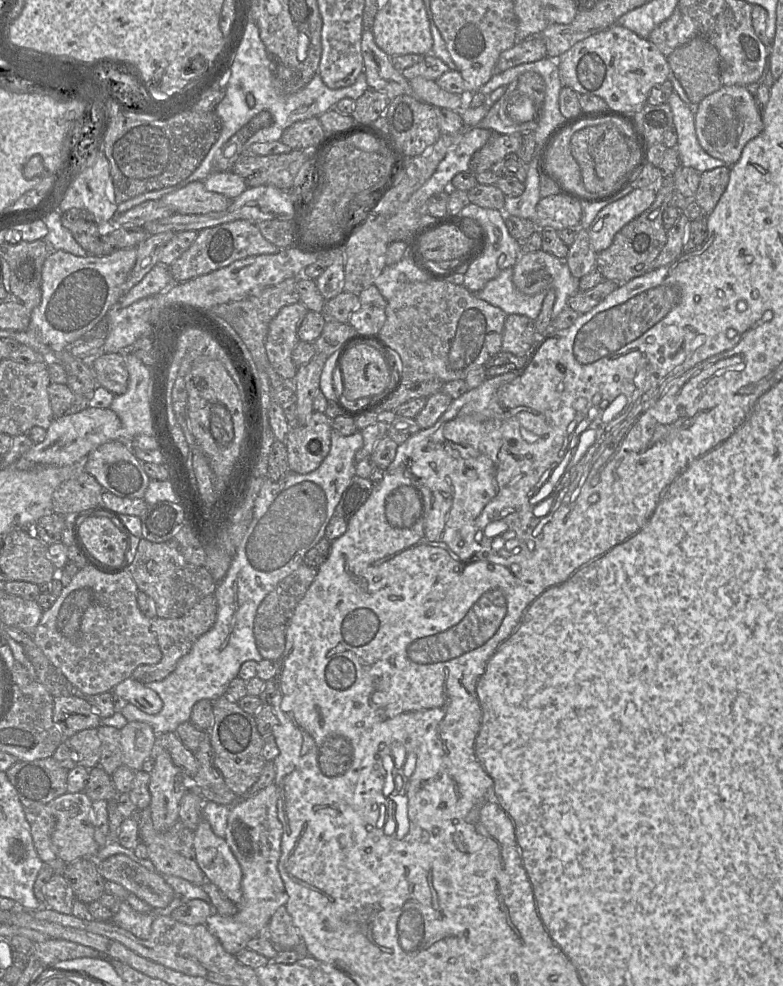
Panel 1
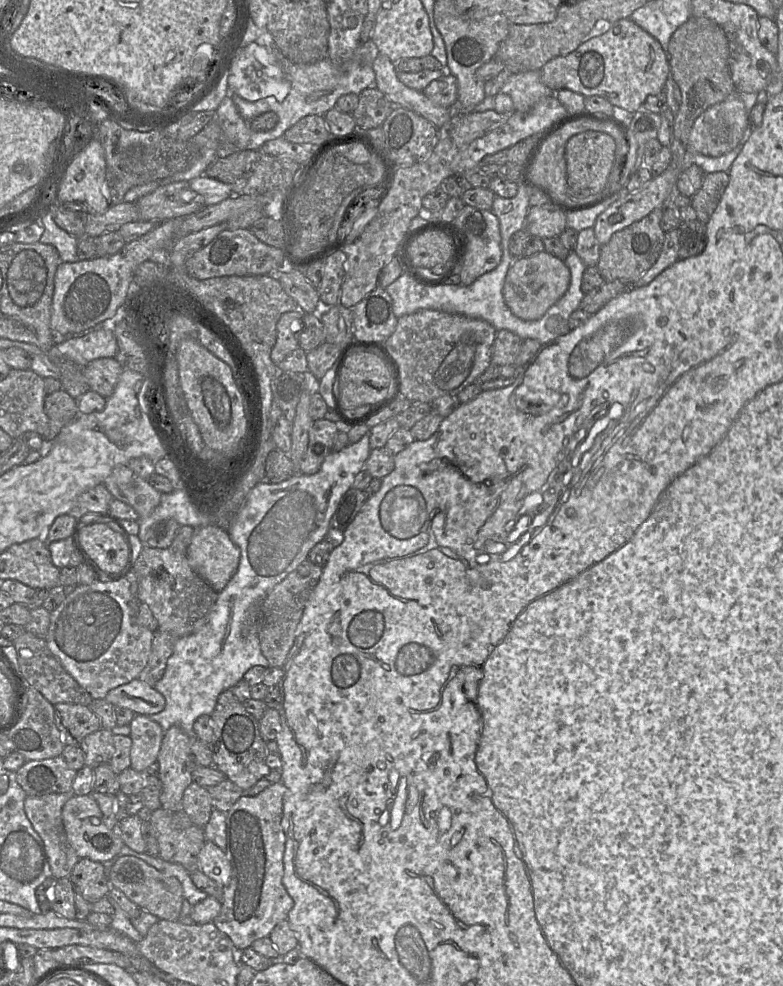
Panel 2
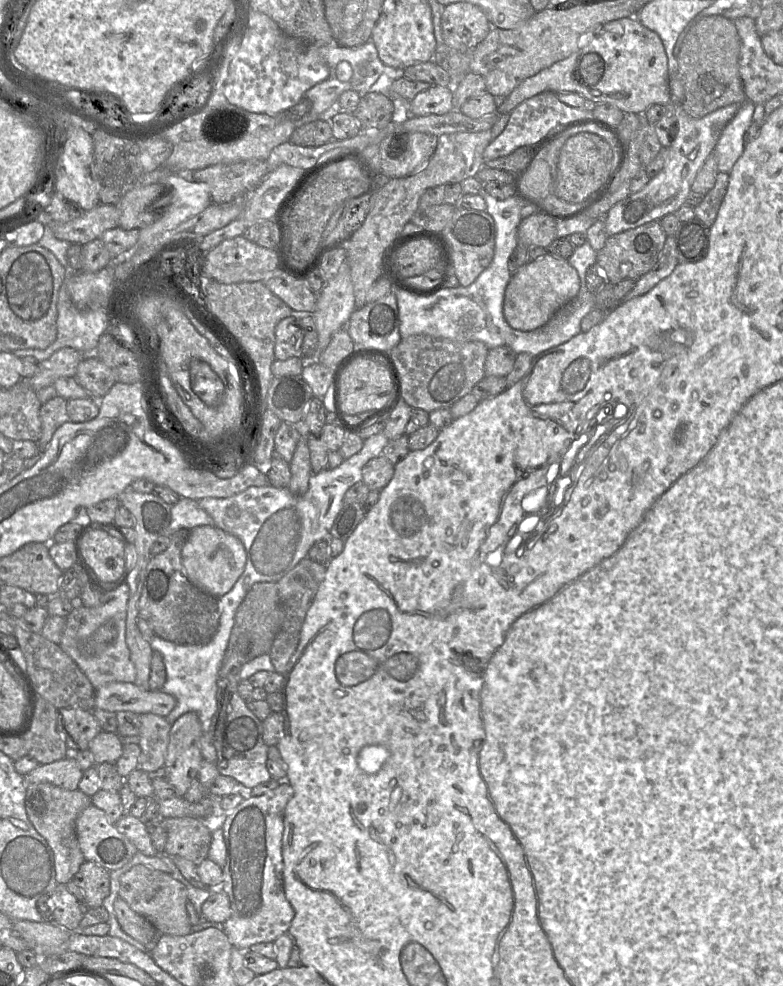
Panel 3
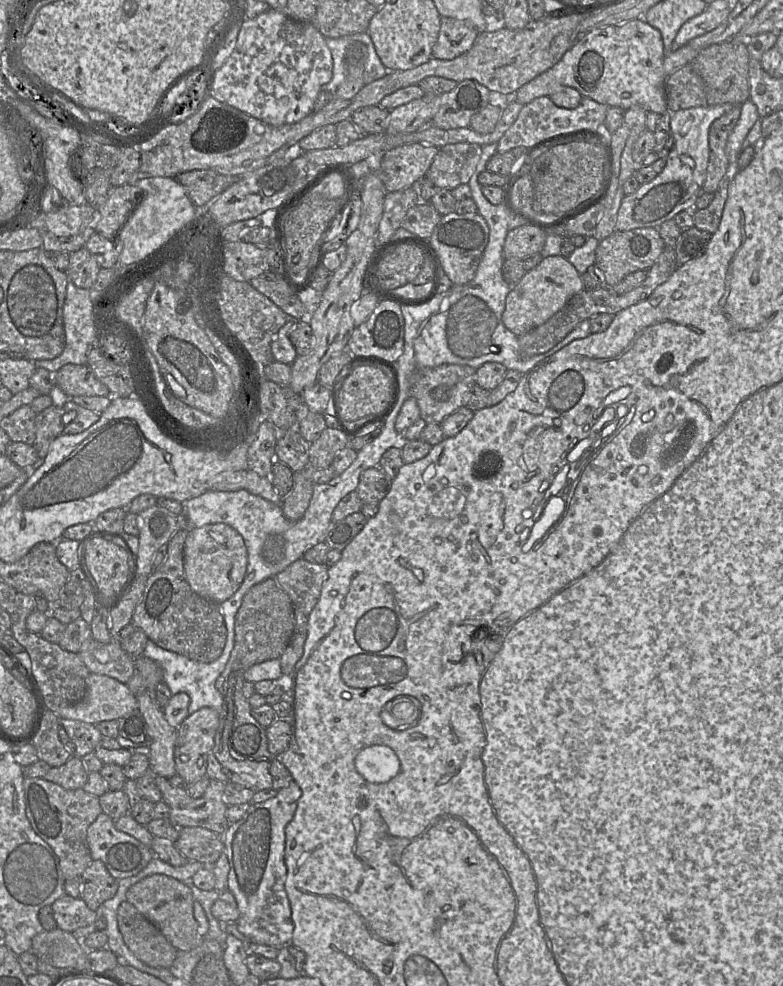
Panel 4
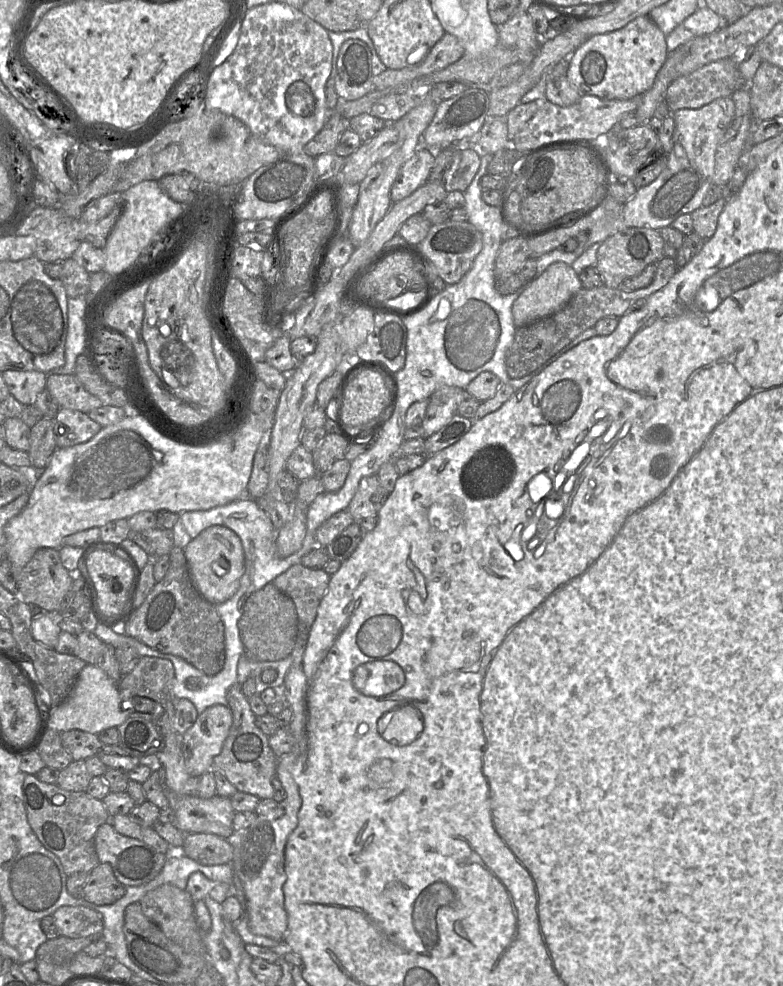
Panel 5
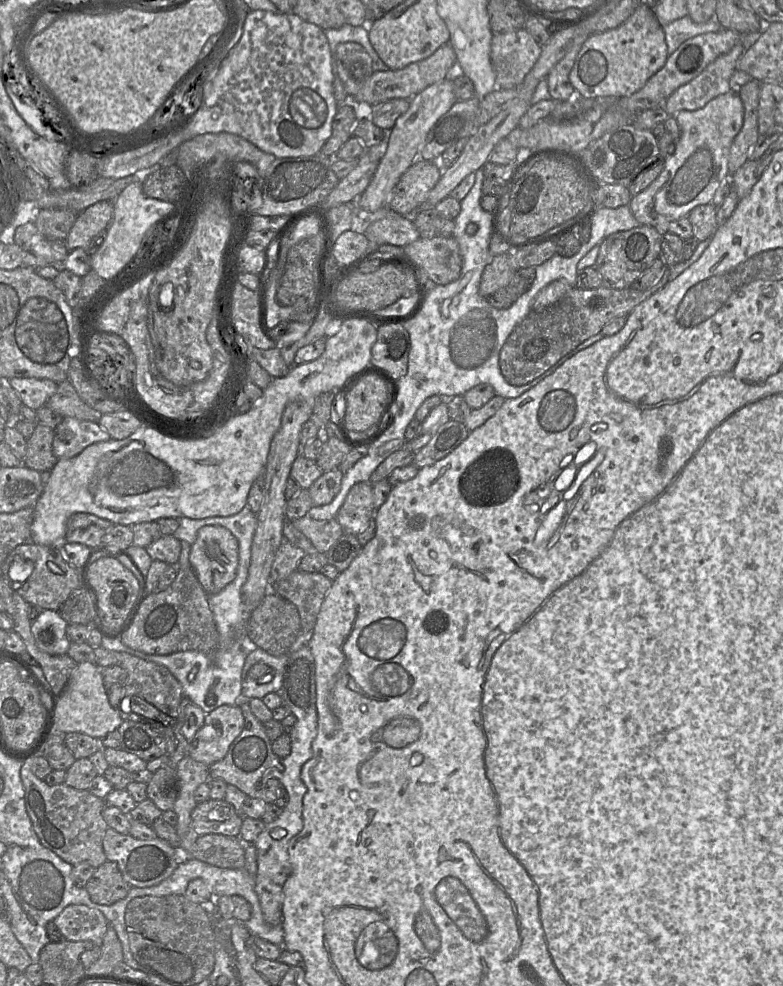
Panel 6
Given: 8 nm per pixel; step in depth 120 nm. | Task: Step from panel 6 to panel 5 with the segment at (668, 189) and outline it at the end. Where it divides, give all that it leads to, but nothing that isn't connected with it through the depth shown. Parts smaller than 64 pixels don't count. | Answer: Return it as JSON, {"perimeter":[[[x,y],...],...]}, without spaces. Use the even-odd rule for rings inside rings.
{"perimeter":[[[722,97],[699,109],[680,109],[672,112],[675,131],[672,149],[666,156],[666,166],[650,184],[637,189],[634,196],[622,205],[621,219],[627,228],[660,230],[671,226],[682,214],[691,214],[702,207],[702,201],[712,186],[715,154],[720,140],[735,116],[731,97]]]}

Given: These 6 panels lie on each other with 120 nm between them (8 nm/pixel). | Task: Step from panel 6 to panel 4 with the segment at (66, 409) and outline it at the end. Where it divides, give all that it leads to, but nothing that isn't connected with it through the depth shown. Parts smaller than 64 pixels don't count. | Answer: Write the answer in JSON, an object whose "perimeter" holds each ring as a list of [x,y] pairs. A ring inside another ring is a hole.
{"perimeter":[[[66,364],[55,372],[54,378],[55,385],[67,397],[110,397],[108,388],[94,376],[86,364]]]}

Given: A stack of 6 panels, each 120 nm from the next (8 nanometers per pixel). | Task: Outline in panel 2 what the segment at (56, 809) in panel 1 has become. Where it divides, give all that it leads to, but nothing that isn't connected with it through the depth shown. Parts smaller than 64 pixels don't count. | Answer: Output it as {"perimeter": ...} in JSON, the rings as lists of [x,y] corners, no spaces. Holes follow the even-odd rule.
{"perimeter":[[[91,794],[73,795],[62,809],[62,818],[67,839],[80,859],[106,863],[118,856],[125,845],[119,832],[106,826],[103,814]]]}

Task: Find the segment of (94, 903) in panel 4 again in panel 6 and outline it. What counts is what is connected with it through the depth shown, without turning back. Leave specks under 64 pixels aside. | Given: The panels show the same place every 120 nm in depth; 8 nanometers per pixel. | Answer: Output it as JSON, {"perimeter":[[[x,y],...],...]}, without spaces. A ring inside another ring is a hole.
{"perimeter":[[[108,860],[95,869],[85,885],[91,901],[101,905],[111,905],[124,899],[130,887],[118,865]]]}

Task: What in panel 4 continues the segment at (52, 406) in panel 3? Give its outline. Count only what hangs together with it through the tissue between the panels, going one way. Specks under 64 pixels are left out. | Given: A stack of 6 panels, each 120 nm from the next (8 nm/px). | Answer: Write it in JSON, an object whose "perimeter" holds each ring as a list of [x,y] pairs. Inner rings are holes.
{"perimeter":[[[51,405],[42,412],[36,414],[35,442],[33,444],[38,457],[44,459],[48,453],[52,441],[63,434],[62,409]]]}

